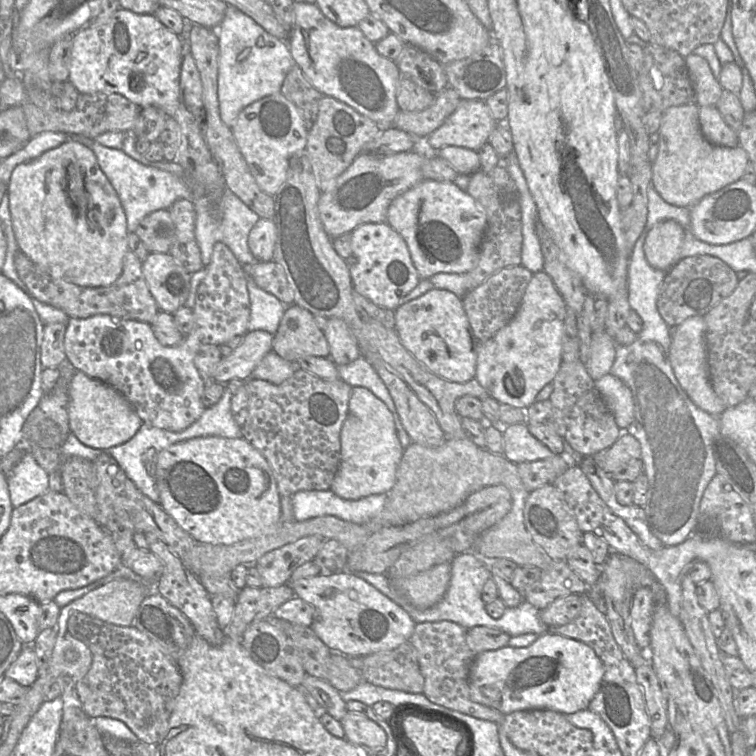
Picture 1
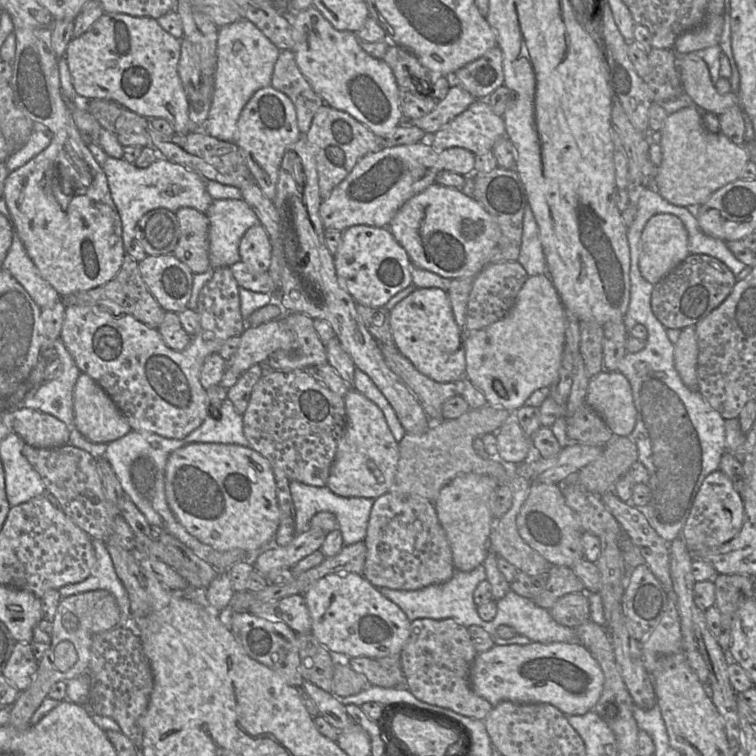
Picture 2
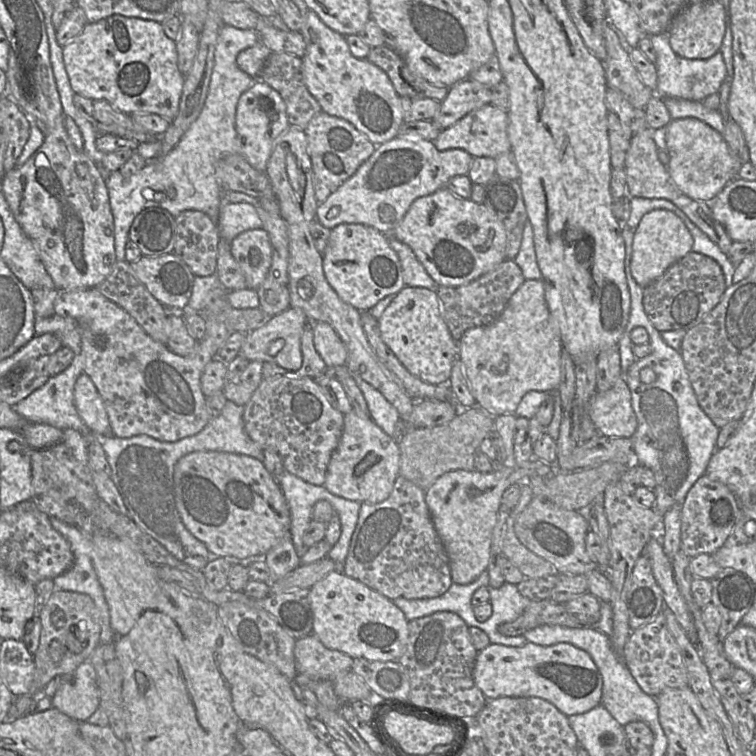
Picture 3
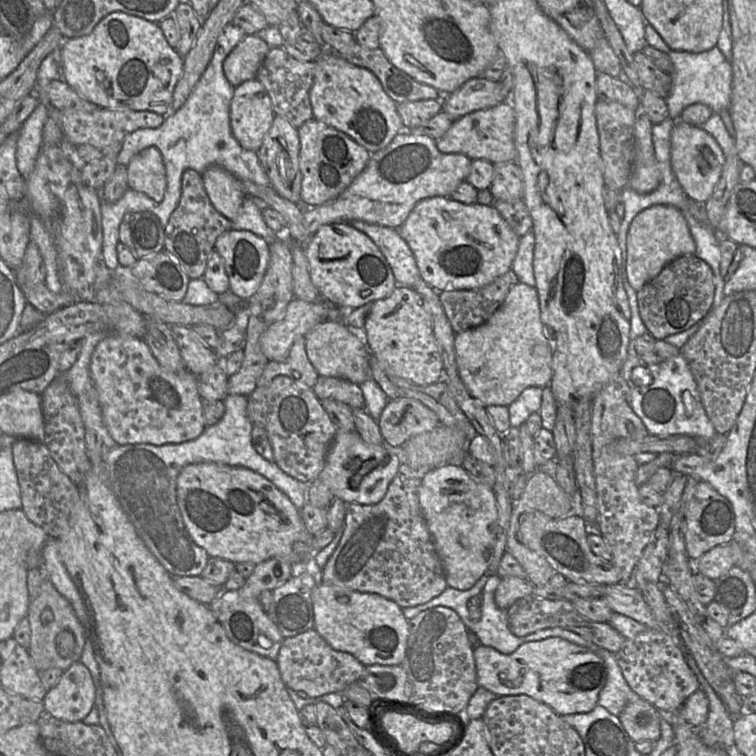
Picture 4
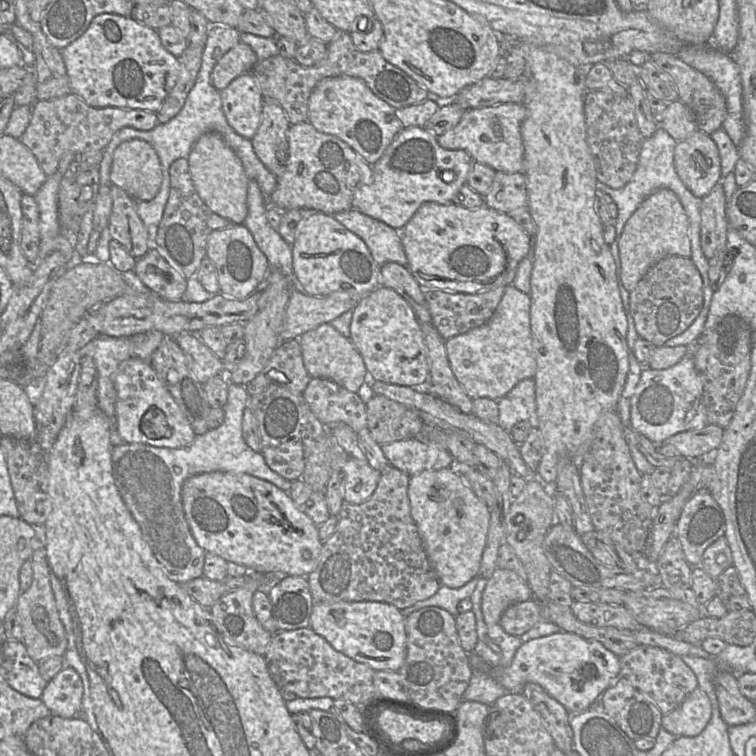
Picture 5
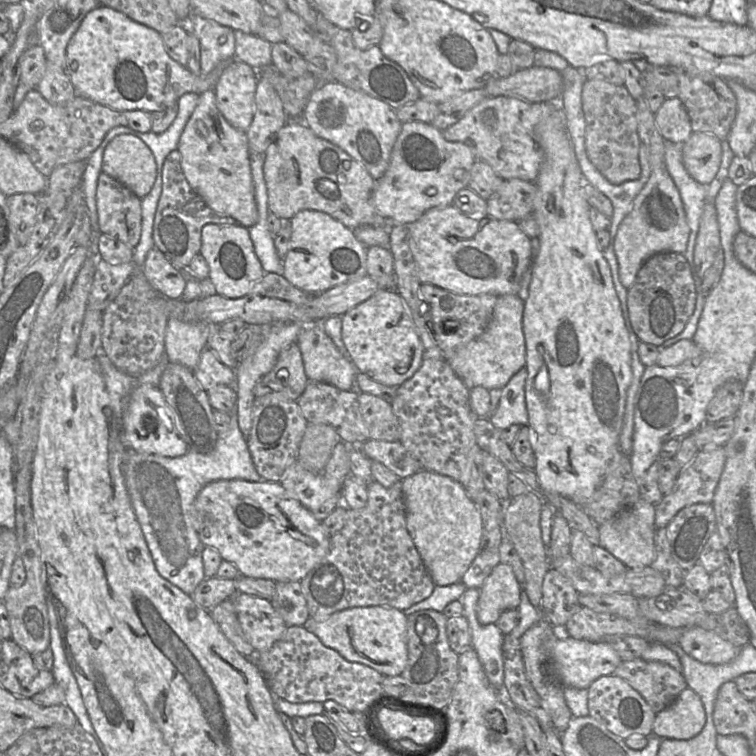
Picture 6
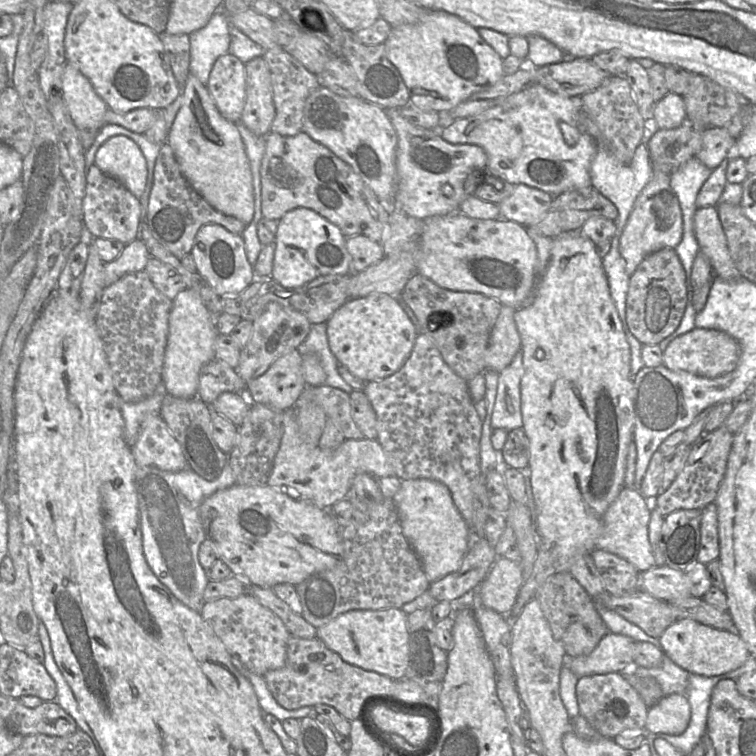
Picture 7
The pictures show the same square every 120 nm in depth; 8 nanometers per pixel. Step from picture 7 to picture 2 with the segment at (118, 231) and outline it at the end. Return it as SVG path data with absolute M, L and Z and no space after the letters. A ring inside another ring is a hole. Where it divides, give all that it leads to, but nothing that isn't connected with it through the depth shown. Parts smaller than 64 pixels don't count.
M166 208L145 213L135 227L135 240L149 256L171 255L180 237L176 214Z

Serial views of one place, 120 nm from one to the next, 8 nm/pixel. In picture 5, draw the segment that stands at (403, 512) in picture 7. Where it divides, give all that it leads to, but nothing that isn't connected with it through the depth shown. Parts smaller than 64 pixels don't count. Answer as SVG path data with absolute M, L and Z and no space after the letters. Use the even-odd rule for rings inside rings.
M457 464L439 470L424 470L411 476L408 496L411 516L423 549L441 585L457 589L479 575L490 509L466 484Z

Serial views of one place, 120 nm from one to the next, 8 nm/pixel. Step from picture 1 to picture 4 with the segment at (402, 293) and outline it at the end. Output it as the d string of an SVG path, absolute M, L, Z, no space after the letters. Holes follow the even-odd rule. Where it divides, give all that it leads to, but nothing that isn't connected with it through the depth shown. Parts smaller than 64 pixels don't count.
M347 222L321 225L303 245L312 284L322 299L342 310L354 309L391 294L396 281L374 242Z

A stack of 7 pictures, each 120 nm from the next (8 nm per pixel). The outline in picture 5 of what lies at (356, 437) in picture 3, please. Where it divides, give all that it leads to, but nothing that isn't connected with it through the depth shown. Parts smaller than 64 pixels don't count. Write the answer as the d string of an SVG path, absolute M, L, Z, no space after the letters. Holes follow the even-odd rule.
M334 441L331 460L332 470L344 473L344 500L350 504L362 504L374 493L382 473L367 462L348 455Z

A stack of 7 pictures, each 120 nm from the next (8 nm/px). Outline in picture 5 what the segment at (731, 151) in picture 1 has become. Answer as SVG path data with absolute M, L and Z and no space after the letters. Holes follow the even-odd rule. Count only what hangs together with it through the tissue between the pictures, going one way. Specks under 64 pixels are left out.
M700 130L677 142L674 167L687 189L700 199L722 182L717 145L710 135Z

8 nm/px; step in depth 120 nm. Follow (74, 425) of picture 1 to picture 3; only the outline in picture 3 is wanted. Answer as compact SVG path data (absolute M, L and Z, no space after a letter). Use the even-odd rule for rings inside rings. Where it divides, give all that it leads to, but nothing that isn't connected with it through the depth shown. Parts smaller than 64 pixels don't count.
M84 373L74 385L74 404L81 420L96 437L112 436L102 397L91 378Z

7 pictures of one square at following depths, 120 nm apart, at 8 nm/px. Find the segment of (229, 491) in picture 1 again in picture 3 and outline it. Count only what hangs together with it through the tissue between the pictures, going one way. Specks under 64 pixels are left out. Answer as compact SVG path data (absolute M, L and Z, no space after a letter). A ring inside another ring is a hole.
M195 451L181 457L173 471L174 496L177 511L186 529L208 549L212 556L219 558L234 557L244 559L256 555L266 555L283 537L290 536L291 517L288 503L279 484L267 471L264 464L250 456L216 451Z

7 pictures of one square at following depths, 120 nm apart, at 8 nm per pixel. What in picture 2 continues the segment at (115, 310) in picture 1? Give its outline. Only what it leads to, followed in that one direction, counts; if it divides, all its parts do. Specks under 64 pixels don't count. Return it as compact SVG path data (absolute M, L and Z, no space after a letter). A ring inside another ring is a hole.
M127 253L117 275L104 285L92 288L88 291L77 292L67 296L61 296L64 305L118 305L125 314L131 314L147 326L158 329L163 321L165 311L161 308L154 296L143 282L139 270L139 262Z

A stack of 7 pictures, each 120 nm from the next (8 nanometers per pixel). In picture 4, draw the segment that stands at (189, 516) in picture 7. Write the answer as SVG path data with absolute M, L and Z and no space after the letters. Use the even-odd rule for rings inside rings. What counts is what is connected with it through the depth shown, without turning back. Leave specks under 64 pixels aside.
M228 394L225 411L214 425L197 438L178 444L128 444L106 449L108 484L146 548L171 577L201 576L209 555L188 534L176 501L176 480L181 470L195 463L213 462L252 470L271 481L301 511L308 503L308 484L282 471L253 448L253 424L247 415L247 396Z

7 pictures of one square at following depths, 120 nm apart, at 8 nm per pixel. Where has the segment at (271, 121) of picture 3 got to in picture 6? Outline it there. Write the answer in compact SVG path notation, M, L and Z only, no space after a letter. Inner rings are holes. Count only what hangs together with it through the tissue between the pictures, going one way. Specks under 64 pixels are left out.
M233 58L220 74L213 90L216 106L226 121L246 132L254 112L258 71Z

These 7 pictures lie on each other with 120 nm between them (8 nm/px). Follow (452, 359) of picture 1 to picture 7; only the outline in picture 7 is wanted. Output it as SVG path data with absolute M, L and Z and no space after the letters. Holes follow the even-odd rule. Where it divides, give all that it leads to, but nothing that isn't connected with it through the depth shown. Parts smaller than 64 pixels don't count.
M371 293L365 297L349 299L330 316L326 327L328 346L338 363L365 382L382 380L397 372L408 359L418 334L401 307L398 296L386 293Z

